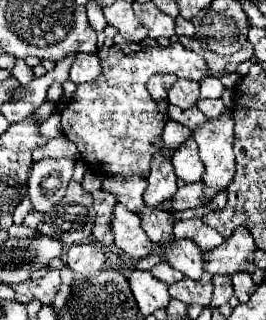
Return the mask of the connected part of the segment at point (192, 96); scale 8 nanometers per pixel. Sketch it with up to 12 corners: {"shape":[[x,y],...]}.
{"shape":[[178,79],[168,103],[188,109],[198,101],[198,83]]}

